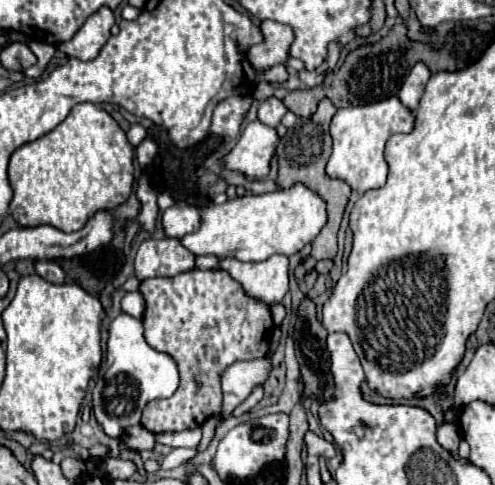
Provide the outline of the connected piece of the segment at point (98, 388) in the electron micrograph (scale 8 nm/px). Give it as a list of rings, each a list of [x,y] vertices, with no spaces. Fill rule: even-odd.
[[[120,314],[112,320],[110,328],[108,328],[108,342],[106,342],[106,364],[104,370],[92,390],[92,412],[98,420],[98,424],[102,426],[102,430],[106,432],[106,436],[110,438],[120,438],[130,426],[140,426],[140,418],[142,418],[142,410],[146,408],[146,404],[154,398],[166,398],[170,394],[174,394],[178,388],[178,368],[176,362],[164,354],[158,352],[154,348],[148,346],[148,342],[144,340],[144,328],[142,328],[142,320],[132,318],[128,314]]]

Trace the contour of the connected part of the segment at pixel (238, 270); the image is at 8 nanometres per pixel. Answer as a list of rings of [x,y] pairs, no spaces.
[[[274,254],[264,262],[240,262],[236,258],[224,258],[220,260],[220,268],[240,282],[248,296],[268,306],[282,302],[284,294],[288,292],[288,258],[282,254]]]

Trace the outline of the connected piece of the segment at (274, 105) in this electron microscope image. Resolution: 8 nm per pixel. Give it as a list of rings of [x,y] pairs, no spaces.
[[[268,98],[258,108],[258,120],[264,122],[266,126],[272,126],[272,128],[280,124],[284,114],[286,114],[286,106],[278,98]]]

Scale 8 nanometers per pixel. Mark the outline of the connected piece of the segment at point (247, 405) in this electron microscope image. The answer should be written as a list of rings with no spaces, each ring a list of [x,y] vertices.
[[[258,386],[245,401],[233,411],[232,417],[238,417],[250,411],[255,405],[259,403],[263,396],[263,386]]]

